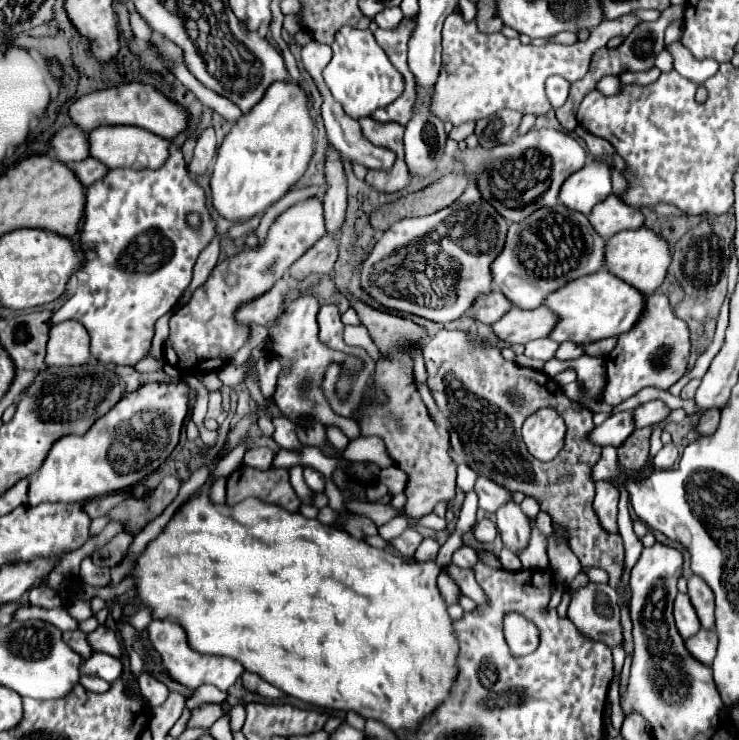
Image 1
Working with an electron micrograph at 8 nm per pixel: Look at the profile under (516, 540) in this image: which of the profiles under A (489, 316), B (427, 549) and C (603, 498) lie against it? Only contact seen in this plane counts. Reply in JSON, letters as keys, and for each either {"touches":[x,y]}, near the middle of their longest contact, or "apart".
{"A":"apart","B":"apart","C":"apart"}

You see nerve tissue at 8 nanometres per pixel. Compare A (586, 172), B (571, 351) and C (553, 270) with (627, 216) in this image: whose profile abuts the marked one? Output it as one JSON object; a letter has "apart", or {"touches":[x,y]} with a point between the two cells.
{"A":{"touches":[598,203]},"B":"apart","C":{"touches":[595,229]}}

